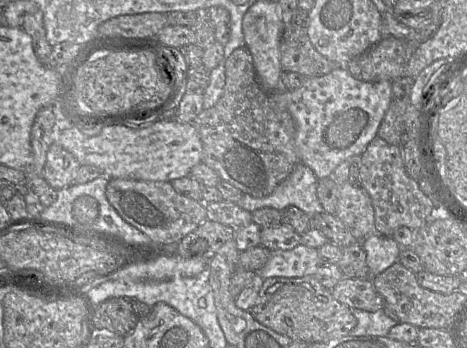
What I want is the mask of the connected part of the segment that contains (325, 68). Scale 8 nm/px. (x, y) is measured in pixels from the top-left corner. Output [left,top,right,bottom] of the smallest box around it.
[280,22,345,77]

